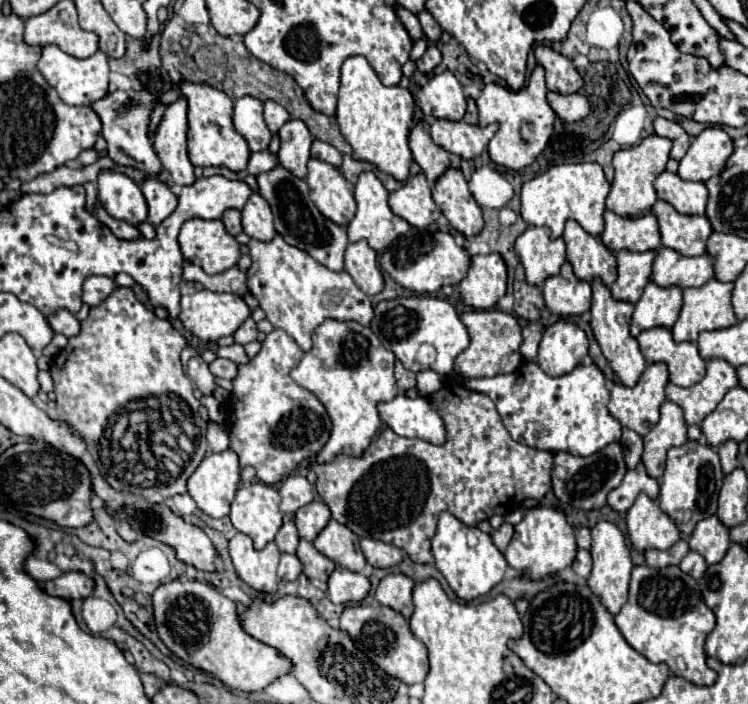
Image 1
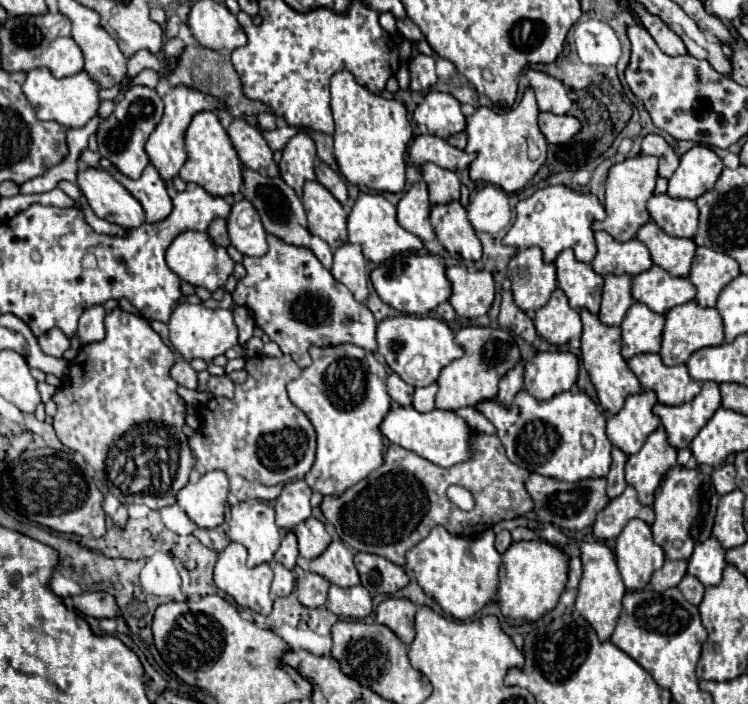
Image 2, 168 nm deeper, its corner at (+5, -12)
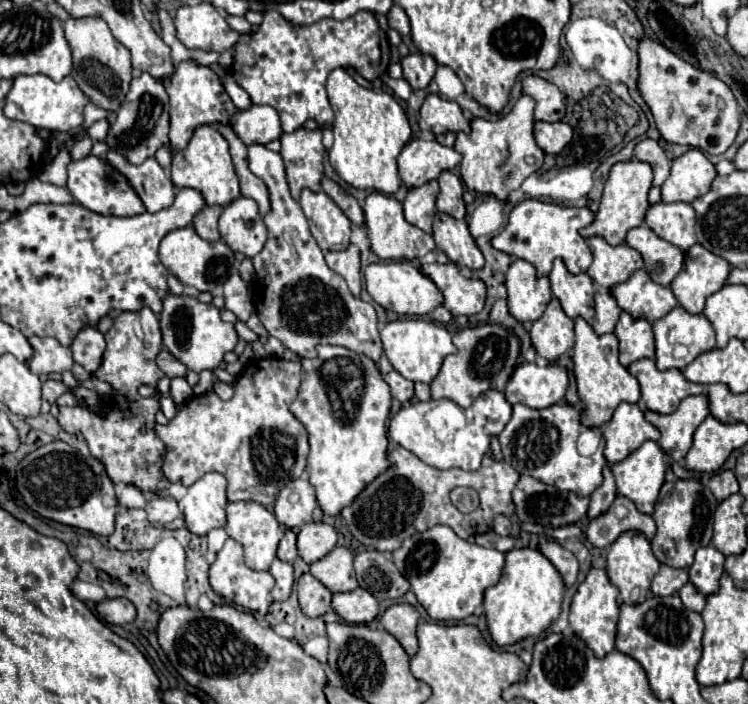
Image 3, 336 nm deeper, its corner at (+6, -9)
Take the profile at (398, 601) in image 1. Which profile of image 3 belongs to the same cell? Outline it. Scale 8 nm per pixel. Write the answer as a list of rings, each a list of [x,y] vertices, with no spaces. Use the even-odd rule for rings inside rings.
[[[394,603],[380,617],[382,627],[400,641],[400,645],[410,657],[418,649],[418,639],[416,639],[418,619],[420,619],[420,613],[408,603]]]

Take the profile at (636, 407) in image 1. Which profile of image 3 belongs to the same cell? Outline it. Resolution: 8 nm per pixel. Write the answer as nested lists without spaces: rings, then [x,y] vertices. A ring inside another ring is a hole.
[[[620,403],[614,417],[602,427],[608,463],[618,463],[636,451],[644,441],[660,439],[660,431],[644,419],[644,411],[638,403]]]

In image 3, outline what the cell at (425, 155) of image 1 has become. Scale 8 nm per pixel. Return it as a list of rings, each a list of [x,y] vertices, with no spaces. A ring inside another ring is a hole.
[[[442,171],[438,177],[438,185],[440,185],[440,193],[436,199],[436,209],[444,211],[456,219],[464,219],[466,217],[466,205],[462,201],[462,181],[460,177],[456,177],[452,171]]]

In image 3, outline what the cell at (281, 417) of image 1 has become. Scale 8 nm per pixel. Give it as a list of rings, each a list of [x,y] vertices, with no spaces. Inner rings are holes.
[[[256,359],[248,363],[234,385],[234,397],[222,401],[216,393],[192,397],[168,425],[156,425],[158,437],[166,445],[164,475],[170,483],[190,487],[202,475],[218,471],[228,481],[228,501],[256,501],[260,505],[274,503],[278,491],[292,479],[298,479],[306,467],[308,433],[304,425],[290,413],[290,403],[300,387],[300,361],[286,359]]]

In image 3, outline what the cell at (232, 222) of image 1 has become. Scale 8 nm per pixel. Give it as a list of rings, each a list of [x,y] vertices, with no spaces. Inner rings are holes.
[[[210,205],[204,207],[196,219],[194,219],[194,229],[200,237],[208,239],[208,241],[220,241],[220,233],[218,233],[218,217],[222,213],[222,207],[218,205]]]

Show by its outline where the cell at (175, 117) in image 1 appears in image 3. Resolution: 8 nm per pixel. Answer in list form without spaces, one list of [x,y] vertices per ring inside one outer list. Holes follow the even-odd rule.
[[[184,61],[176,67],[174,75],[170,77],[170,85],[166,87],[166,93],[170,95],[170,133],[168,133],[168,149],[172,151],[182,151],[190,137],[192,131],[206,123],[206,119],[212,119],[212,123],[222,123],[226,125],[230,117],[234,115],[234,103],[230,101],[228,93],[224,91],[220,79],[216,73],[204,65],[196,65],[192,61]]]

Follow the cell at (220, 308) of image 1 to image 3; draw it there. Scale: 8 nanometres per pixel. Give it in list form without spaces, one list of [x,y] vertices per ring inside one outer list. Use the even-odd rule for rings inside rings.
[[[168,295],[164,299],[164,309],[160,313],[160,327],[164,337],[164,347],[182,361],[188,369],[200,373],[202,369],[216,369],[224,353],[232,351],[238,343],[234,323],[222,321],[220,311],[212,303],[200,303],[188,295]]]

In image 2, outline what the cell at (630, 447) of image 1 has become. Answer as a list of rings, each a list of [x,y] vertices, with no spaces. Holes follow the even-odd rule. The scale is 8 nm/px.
[[[619,448],[611,450],[611,470],[607,476],[607,496],[611,500],[615,500],[617,496],[621,496],[621,492],[627,488],[625,484],[625,462],[627,462],[627,454],[623,454]]]

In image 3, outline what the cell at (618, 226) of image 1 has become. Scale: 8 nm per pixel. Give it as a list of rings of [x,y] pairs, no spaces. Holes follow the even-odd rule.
[[[590,237],[588,245],[592,249],[594,261],[586,273],[602,289],[610,289],[616,283],[624,283],[634,271],[644,267],[642,255],[626,243],[614,247],[608,245],[602,237]]]

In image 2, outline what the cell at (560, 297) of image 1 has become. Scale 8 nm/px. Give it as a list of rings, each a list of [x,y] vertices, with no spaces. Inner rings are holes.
[[[561,288],[551,294],[545,308],[535,312],[533,322],[537,334],[553,346],[563,346],[581,336],[579,312],[569,306],[567,296]]]

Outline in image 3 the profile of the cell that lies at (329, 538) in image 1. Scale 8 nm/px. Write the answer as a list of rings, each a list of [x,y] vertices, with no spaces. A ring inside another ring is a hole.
[[[336,545],[326,557],[314,561],[310,565],[310,573],[324,583],[332,593],[352,591],[358,587],[354,567],[352,567],[352,551],[348,547]]]

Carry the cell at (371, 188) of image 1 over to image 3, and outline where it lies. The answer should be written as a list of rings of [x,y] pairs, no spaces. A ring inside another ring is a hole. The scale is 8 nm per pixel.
[[[370,193],[364,201],[364,225],[362,229],[366,231],[368,235],[368,241],[370,241],[370,249],[374,255],[378,255],[380,259],[420,259],[424,257],[428,251],[432,251],[436,245],[434,245],[434,239],[432,235],[424,233],[422,229],[410,225],[406,219],[404,219],[404,213],[402,213],[402,203],[396,201],[394,197],[388,197],[384,193]]]

